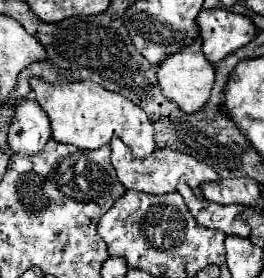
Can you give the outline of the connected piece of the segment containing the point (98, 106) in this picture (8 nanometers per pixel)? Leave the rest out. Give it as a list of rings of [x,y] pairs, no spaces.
[[[30,78],[30,88],[34,90],[38,104],[50,118],[52,138],[62,144],[72,144],[82,150],[96,150],[104,144],[110,144],[112,138],[120,138],[126,146],[132,148],[132,154],[136,158],[146,158],[156,150],[154,128],[146,112],[116,92],[112,94],[92,82],[48,84],[40,78]]]

